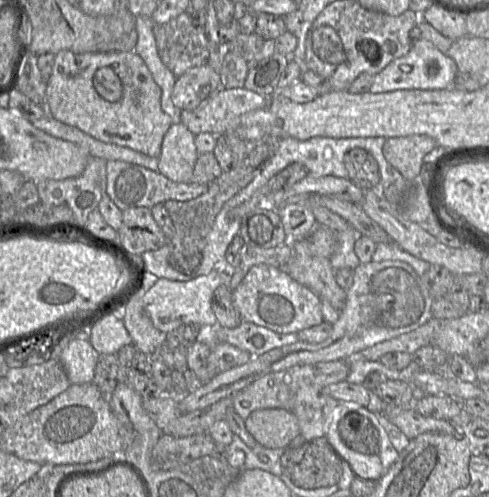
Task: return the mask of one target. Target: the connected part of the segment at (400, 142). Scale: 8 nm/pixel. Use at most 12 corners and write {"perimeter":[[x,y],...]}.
{"perimeter":[[427,135],[390,137],[383,155],[410,183],[436,146]]}

